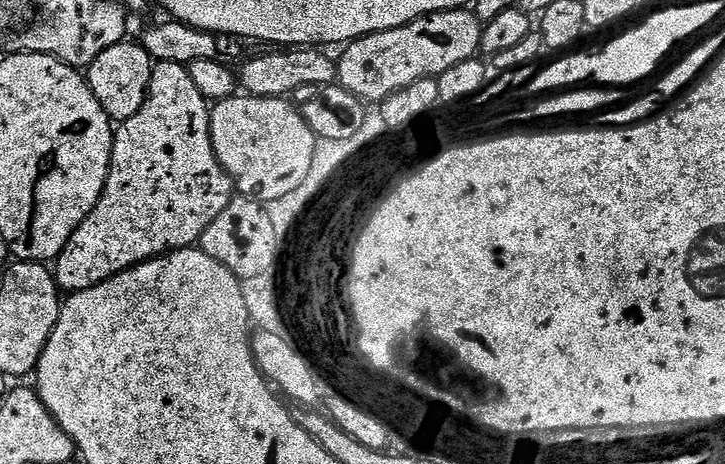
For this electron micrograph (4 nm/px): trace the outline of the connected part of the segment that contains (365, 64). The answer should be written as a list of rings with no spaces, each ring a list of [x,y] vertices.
[[[468,8],[431,12],[406,26],[353,40],[336,65],[336,79],[341,87],[365,105],[379,106],[398,90],[419,80],[438,78],[450,70],[450,66],[473,59],[480,52],[483,33],[475,11]]]

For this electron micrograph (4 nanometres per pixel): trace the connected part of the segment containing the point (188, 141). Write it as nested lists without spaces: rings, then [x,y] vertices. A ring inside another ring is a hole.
[[[168,61],[153,63],[150,90],[146,94],[146,102],[142,102],[142,110],[115,129],[112,161],[102,198],[98,198],[98,206],[90,210],[82,226],[74,230],[70,242],[66,242],[62,254],[54,261],[55,271],[59,273],[56,286],[61,293],[90,290],[157,256],[199,245],[202,234],[206,234],[206,226],[210,226],[210,222],[214,222],[214,218],[230,206],[234,185],[230,174],[226,174],[214,154],[210,138],[211,111],[204,110],[200,120],[196,117],[196,108],[207,109],[209,104],[202,90],[194,86],[194,78],[190,78],[185,65]]]

